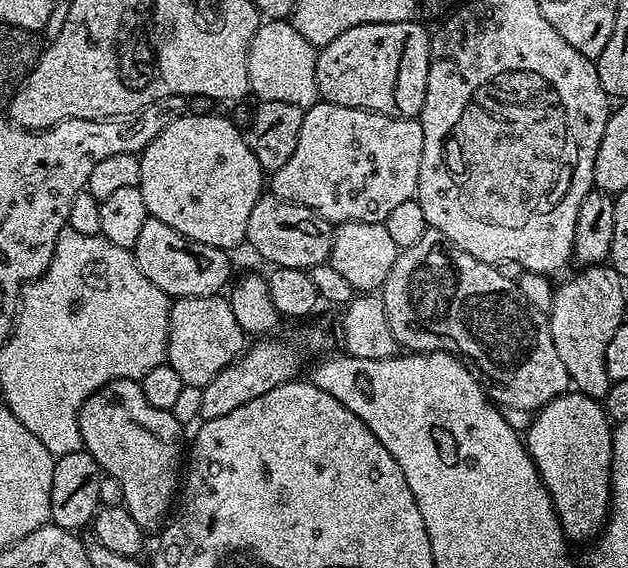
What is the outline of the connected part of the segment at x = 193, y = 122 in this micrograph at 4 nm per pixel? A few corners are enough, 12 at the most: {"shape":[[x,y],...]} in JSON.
{"shape":[[183,114],[140,153],[147,213],[234,250],[264,194],[241,127]]}

